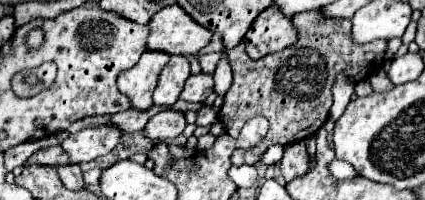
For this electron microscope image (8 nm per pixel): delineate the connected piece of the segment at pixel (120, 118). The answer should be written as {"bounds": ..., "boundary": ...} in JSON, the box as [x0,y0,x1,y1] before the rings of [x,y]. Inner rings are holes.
{"bounds":[68,105,164,133],"boundary":[[[152,105],[152,107],[146,109],[146,111],[128,109],[128,111],[122,111],[122,113],[116,113],[116,115],[96,115],[96,117],[88,117],[88,119],[82,119],[82,121],[74,123],[68,131],[70,131],[70,133],[76,133],[76,131],[80,131],[84,125],[100,125],[100,123],[112,121],[112,123],[118,125],[124,133],[134,133],[134,131],[144,129],[148,117],[152,117],[152,115],[154,115],[156,111],[160,111],[160,109],[164,109],[164,107]]]}

